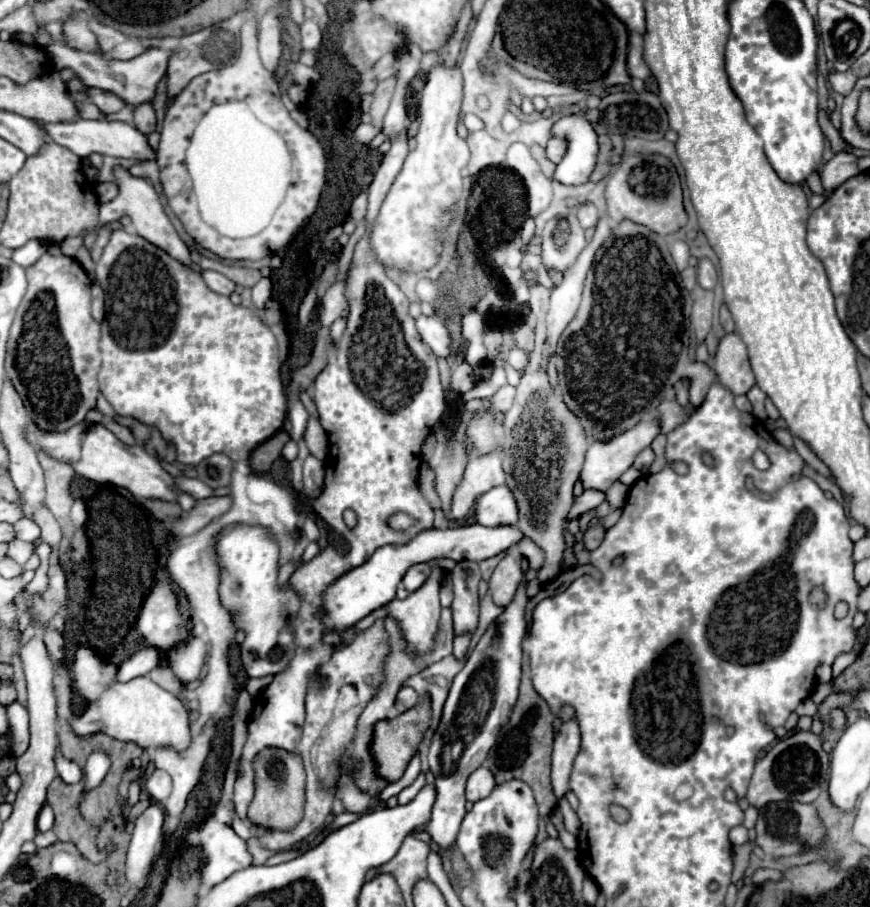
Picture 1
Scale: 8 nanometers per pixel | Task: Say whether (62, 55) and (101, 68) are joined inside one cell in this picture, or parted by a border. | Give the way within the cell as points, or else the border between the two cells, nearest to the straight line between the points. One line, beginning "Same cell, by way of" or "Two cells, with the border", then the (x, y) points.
Same cell, by way of (97, 64)

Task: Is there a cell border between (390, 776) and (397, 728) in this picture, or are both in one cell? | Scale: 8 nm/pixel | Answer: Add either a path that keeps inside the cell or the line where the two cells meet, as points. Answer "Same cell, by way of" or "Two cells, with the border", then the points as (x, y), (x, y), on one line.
Same cell, by way of (388, 752)

